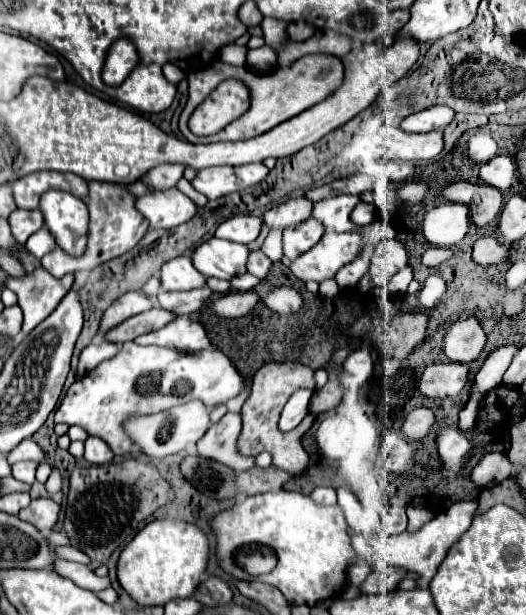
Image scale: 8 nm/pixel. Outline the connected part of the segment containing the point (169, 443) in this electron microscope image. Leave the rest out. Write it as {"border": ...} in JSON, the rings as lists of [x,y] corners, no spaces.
{"border":[[[186,402],[174,406],[162,414],[142,414],[134,418],[126,418],[126,434],[134,442],[134,446],[146,454],[148,458],[164,458],[178,452],[190,452],[196,448],[196,442],[204,436],[210,426],[208,408],[202,402]]]}

